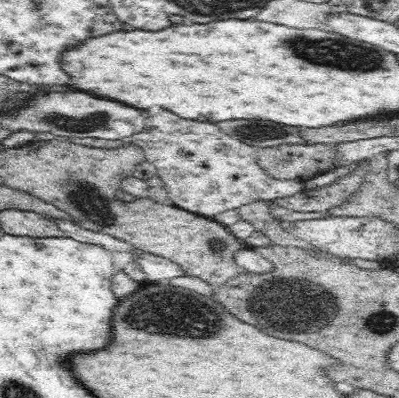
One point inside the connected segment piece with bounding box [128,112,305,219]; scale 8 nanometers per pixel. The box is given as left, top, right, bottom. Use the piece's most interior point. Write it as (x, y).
(205, 171)

